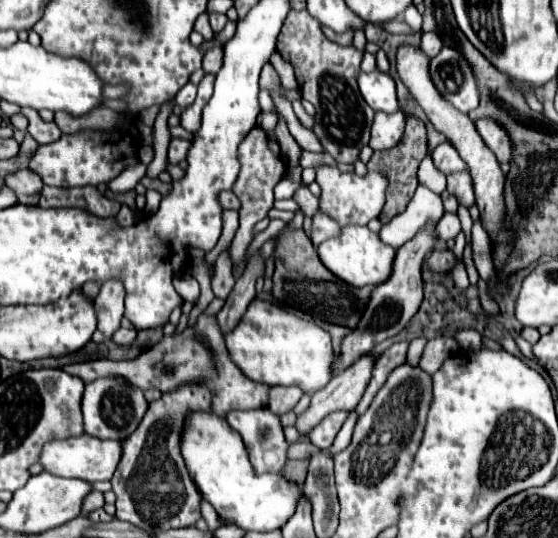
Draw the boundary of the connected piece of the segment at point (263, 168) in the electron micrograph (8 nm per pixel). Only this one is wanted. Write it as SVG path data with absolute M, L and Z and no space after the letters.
M254 127L245 139L239 145L239 163L241 163L241 171L237 175L237 181L233 185L233 193L239 197L241 201L241 209L239 209L239 229L231 241L229 253L233 263L239 263L245 257L245 251L249 247L249 243L253 241L253 227L257 221L265 219L269 209L273 207L273 187L275 183L279 183L281 175L285 173L285 163L283 159L279 159L277 155L273 155L267 147L266 133L261 127Z

